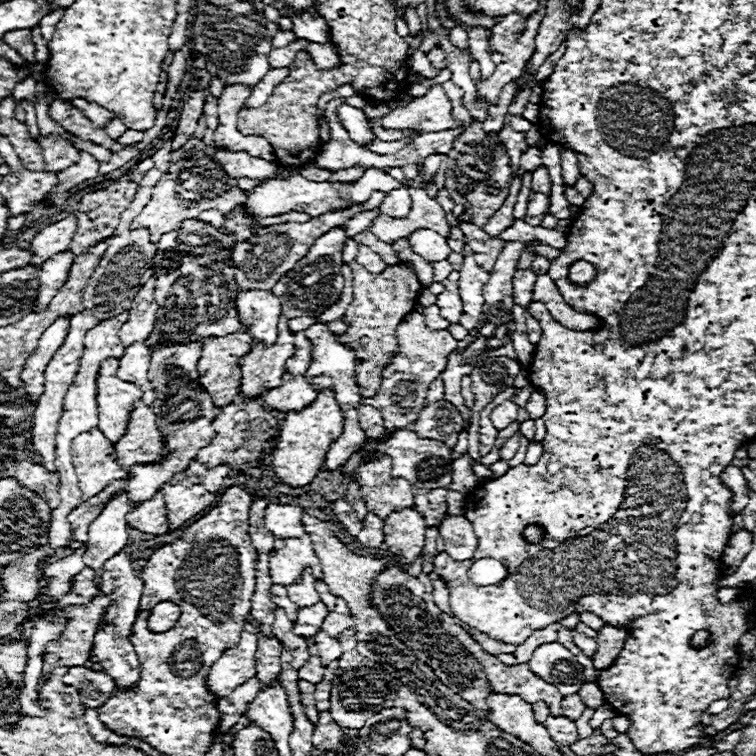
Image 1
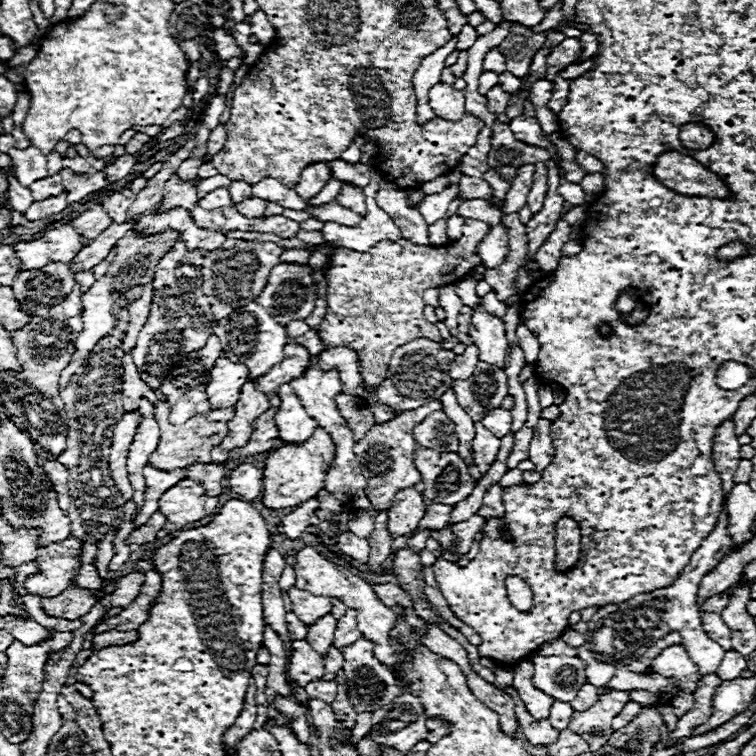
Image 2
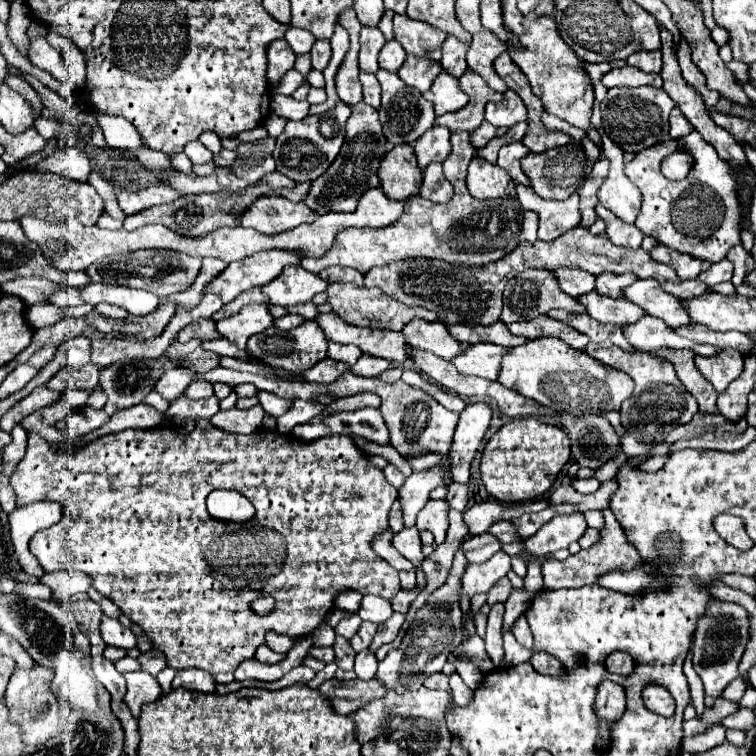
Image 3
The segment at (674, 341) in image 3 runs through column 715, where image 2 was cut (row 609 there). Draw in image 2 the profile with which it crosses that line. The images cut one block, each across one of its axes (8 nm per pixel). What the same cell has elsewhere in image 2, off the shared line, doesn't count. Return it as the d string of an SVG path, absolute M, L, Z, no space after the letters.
M348 608L346 614L338 620L336 624L336 632L334 632L334 646L336 648L344 648L352 642L356 642L360 638L360 630L356 628L356 610Z

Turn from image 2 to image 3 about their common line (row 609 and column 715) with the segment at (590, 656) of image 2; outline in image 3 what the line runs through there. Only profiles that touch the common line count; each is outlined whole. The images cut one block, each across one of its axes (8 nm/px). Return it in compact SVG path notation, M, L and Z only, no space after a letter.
M712 600L708 604L708 612L698 620L698 628L694 632L694 644L692 644L692 662L694 670L700 676L704 690L708 696L718 698L722 690L738 678L738 662L744 654L744 648L748 644L748 616L744 608L738 604Z

